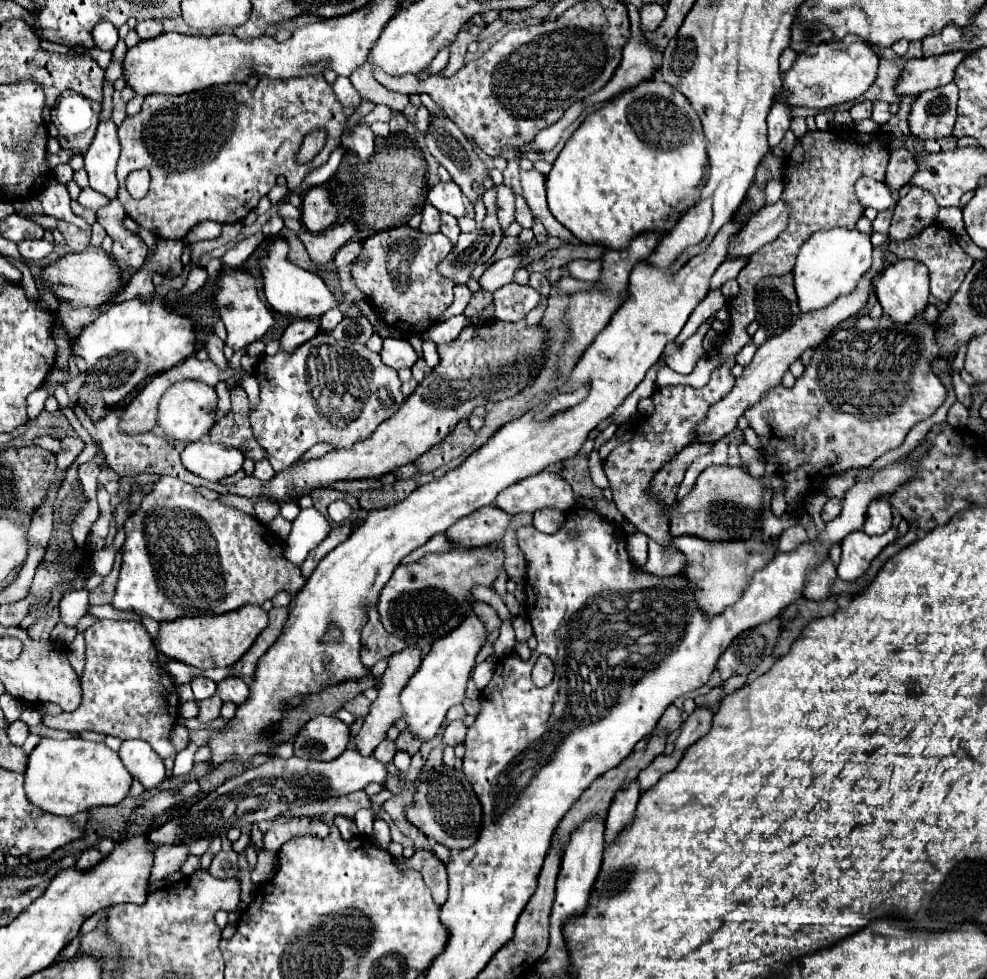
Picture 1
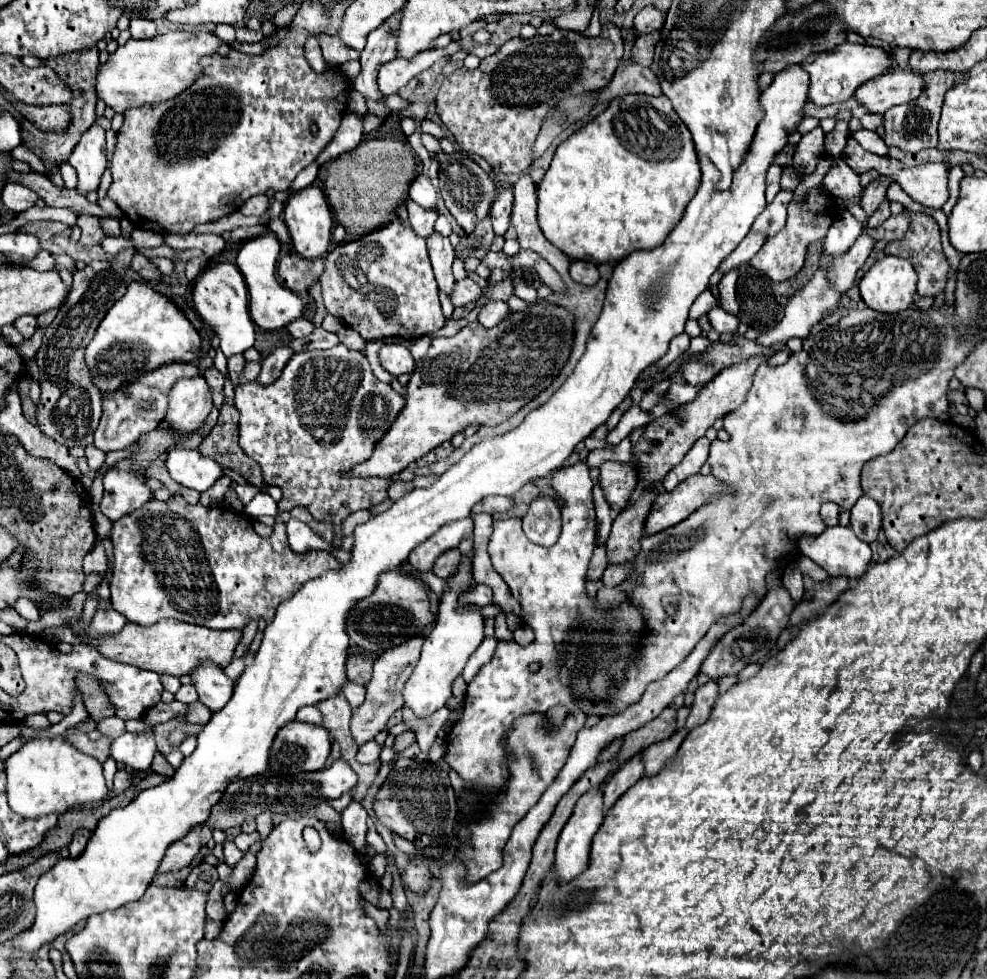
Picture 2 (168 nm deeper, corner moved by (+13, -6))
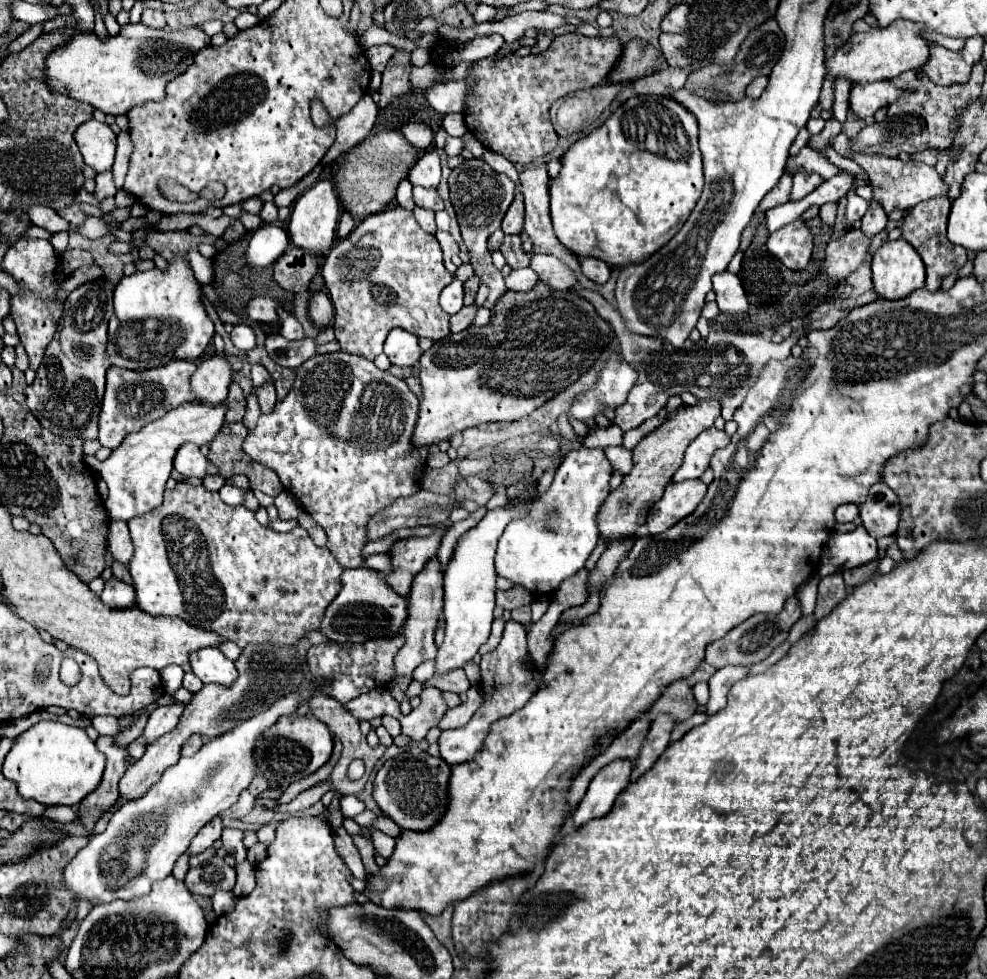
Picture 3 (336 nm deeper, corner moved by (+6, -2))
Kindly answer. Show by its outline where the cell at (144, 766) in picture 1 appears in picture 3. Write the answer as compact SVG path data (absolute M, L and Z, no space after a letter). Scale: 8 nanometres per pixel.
M174 702L170 706L158 706L150 714L148 724L144 728L144 734L142 734L148 740L148 744L154 742L156 738L160 738L162 734L174 730L176 724L178 724L178 720L180 720L180 716L182 716L184 708L186 708L186 704L182 704L182 702Z

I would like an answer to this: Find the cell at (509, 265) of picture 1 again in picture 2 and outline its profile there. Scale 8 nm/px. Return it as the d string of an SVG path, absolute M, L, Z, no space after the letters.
M465 278L461 282L455 282L455 290L451 294L453 306L465 306L469 302L477 302L477 298L483 294L481 286L475 284L471 278Z

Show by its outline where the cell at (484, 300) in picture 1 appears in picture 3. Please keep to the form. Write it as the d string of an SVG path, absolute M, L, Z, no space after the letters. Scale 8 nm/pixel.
M476 274L470 277L464 283L464 305L469 306L472 305L475 301L477 291L480 287L480 278Z

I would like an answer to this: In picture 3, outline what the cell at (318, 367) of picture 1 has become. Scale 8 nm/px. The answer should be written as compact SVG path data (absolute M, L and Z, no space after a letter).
M334 352L334 354L322 354L322 356L314 356L310 360L306 360L302 366L298 366L296 370L296 382L292 386L292 390L288 392L288 396L276 404L272 414L262 414L258 420L258 426L254 432L248 434L248 438L244 440L244 452L260 462L266 468L272 468L284 490L290 492L294 498L300 500L300 506L326 530L328 536L328 544L326 548L334 554L334 558L338 560L340 566L344 568L360 568L362 566L362 548L366 544L366 522L378 514L378 510L384 510L386 506L390 506L390 502L394 502L394 498L402 498L402 496L410 496L416 494L420 490L420 476L426 468L426 464L420 458L420 452L412 446L412 434L414 434L414 426L418 420L418 398L414 396L414 392L406 386L404 380L392 376L388 370L380 370L374 366L374 362L362 358L362 356L354 356L354 354L346 354L346 352Z

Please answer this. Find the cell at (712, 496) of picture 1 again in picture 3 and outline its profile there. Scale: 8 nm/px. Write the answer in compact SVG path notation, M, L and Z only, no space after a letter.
M686 480L680 484L670 482L662 498L648 512L648 530L652 536L666 532L676 522L686 518L704 498L706 484L700 480Z

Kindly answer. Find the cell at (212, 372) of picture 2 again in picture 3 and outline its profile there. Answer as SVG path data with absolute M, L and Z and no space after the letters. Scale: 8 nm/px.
M232 384L228 394L228 414L226 422L242 422L246 412L246 398L242 394L242 388L238 384Z

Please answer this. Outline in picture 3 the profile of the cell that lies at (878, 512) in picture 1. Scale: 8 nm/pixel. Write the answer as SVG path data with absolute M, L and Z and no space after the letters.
M884 482L874 484L866 502L860 506L860 518L872 538L894 536L900 522L898 496Z

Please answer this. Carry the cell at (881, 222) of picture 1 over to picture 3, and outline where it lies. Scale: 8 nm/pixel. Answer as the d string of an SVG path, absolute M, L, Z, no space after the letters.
M842 132L832 136L830 144L832 144L832 148L836 152L840 152L846 158L852 158L854 162L858 162L866 170L866 174L870 176L872 200L878 202L884 208L886 214L890 214L896 208L908 210L908 208L914 208L918 202L930 200L934 196L946 196L948 194L946 184L938 176L936 168L932 168L932 166L928 166L924 162L916 162L916 160L902 162L900 158L886 158L886 156L880 156L880 154L856 154L856 152L850 150L850 140Z

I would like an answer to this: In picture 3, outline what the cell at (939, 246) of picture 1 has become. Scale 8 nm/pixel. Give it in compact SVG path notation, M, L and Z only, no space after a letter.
M930 198L922 204L916 204L912 208L912 214L904 220L900 226L902 238L908 240L920 258L924 260L926 266L926 288L930 292L940 288L940 282L954 270L962 268L966 264L966 250L962 246L954 246L946 238L946 222L948 222L948 210L950 210L950 200L948 198Z

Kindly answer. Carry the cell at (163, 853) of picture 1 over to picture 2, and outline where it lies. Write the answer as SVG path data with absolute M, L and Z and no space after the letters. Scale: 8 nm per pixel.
M189 832L185 838L173 842L167 852L165 852L165 858L163 862L159 864L159 870L157 872L177 872L185 866L191 864L193 856L199 852L201 848L201 838L199 838L199 832Z

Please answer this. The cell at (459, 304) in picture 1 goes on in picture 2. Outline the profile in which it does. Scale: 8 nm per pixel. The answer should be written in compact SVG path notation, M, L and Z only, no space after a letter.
M433 232L427 238L427 250L439 290L445 292L447 296L451 296L451 290L455 286L452 272L455 256L453 256L453 246L451 246L449 238L441 236L439 232Z

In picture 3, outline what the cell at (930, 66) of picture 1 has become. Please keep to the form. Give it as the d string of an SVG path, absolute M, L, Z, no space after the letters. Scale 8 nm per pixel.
M886 80L872 82L872 84L858 84L858 86L852 86L850 90L850 110L858 118L866 120L866 118L872 118L878 108L892 104L900 96L902 96L902 90L898 90Z

